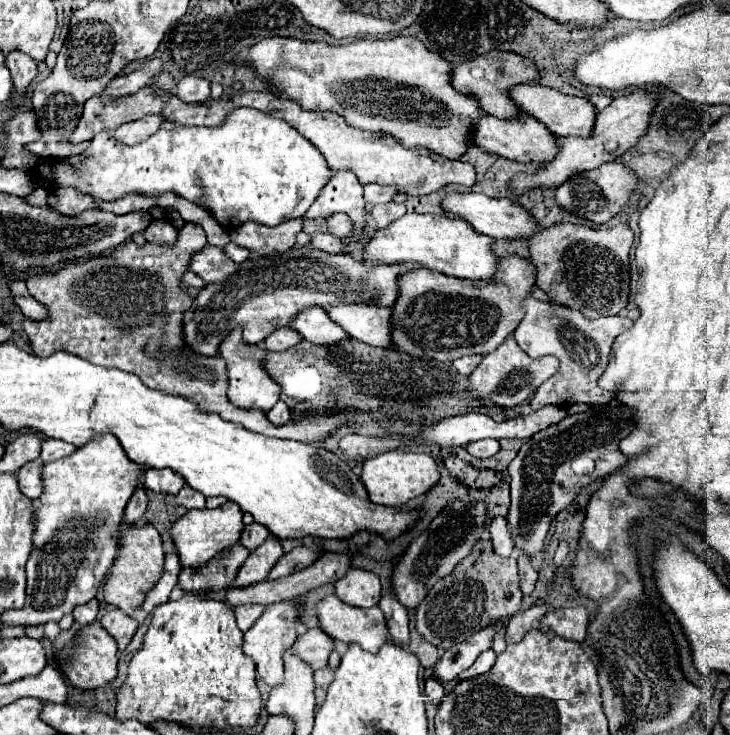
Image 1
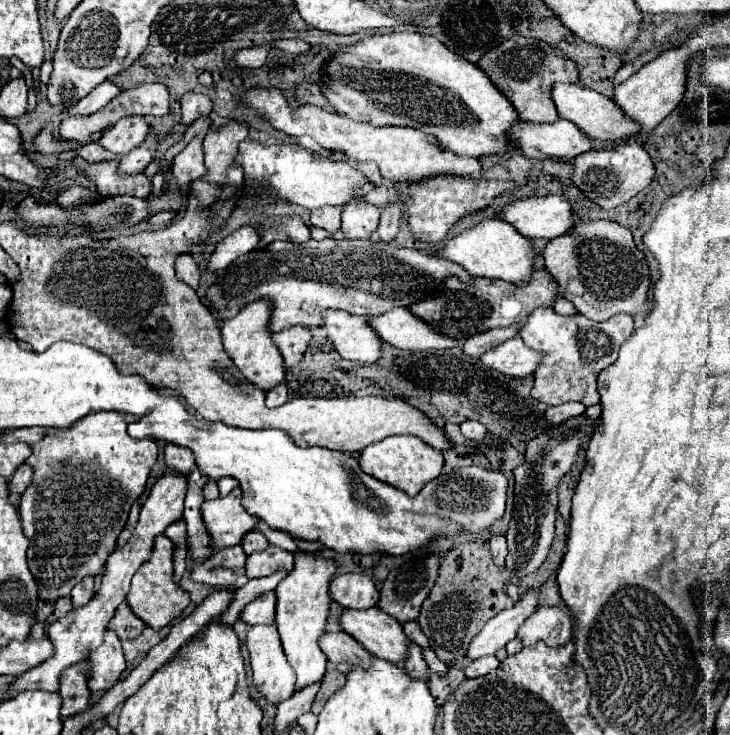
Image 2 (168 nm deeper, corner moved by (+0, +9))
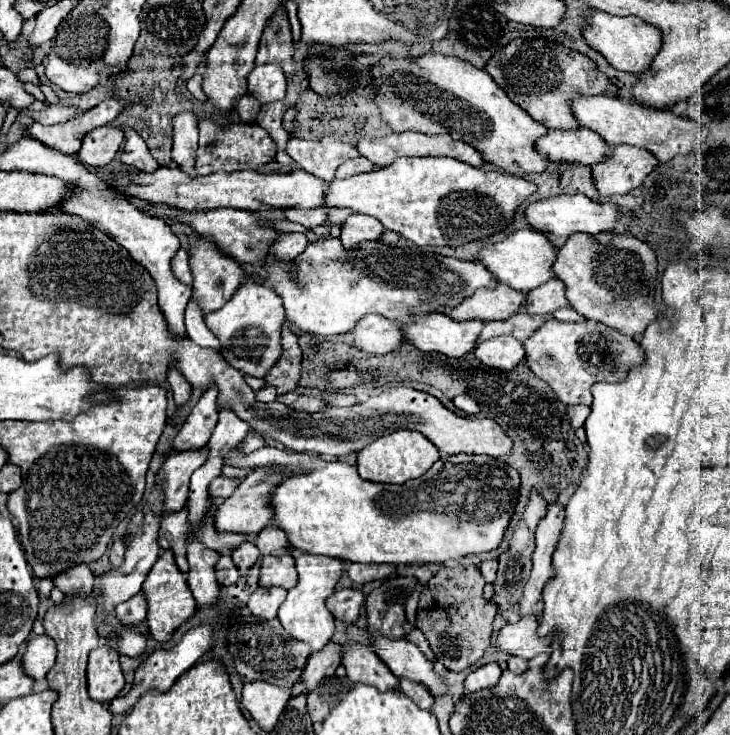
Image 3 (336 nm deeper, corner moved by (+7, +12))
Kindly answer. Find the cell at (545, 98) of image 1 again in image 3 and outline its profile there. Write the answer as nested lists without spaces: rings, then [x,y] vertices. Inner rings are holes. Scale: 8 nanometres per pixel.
[[[579,96],[573,100],[573,114],[581,126],[591,128],[597,132],[607,144],[629,144],[637,148],[645,148],[659,162],[669,162],[677,154],[689,154],[699,146],[699,132],[701,126],[695,124],[695,120],[681,118],[673,114],[671,110],[659,110],[659,108],[649,108],[641,106],[635,102],[623,102],[615,96]]]

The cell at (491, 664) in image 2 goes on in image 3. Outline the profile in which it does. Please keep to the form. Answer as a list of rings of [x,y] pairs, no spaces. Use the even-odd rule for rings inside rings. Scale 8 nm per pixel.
[[[487,664],[487,666],[481,666],[481,668],[473,670],[467,676],[467,680],[465,680],[465,694],[477,692],[481,688],[493,688],[493,686],[497,686],[499,676],[501,676],[499,664]]]

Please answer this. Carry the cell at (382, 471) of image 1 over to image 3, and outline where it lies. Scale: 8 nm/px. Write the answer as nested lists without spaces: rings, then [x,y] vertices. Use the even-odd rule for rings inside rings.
[[[395,430],[393,434],[381,436],[357,452],[357,470],[363,480],[381,482],[381,484],[403,484],[417,476],[423,476],[437,460],[439,450],[415,430]]]

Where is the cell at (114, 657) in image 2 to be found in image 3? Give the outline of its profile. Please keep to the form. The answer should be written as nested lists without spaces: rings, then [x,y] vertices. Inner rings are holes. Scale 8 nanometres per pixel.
[[[107,644],[95,648],[89,654],[87,666],[89,696],[101,704],[111,702],[125,686],[125,678],[119,666],[119,654],[111,652]]]

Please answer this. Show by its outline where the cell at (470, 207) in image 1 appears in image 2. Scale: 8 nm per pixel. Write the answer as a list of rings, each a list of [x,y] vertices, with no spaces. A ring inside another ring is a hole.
[[[526,197],[502,205],[498,217],[524,237],[554,239],[570,231],[574,219],[566,197]]]

